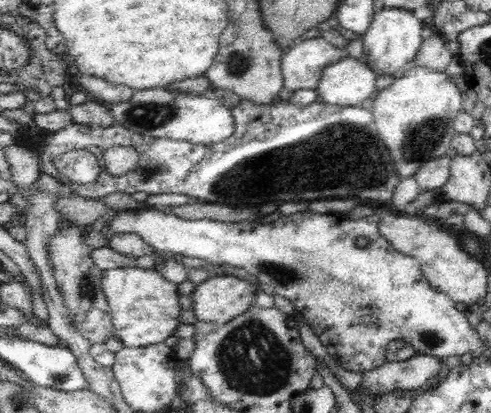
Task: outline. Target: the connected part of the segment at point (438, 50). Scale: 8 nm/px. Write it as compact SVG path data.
M427 32L413 61L415 66L421 66L434 72L444 72L453 57L454 54L450 52L440 35Z

